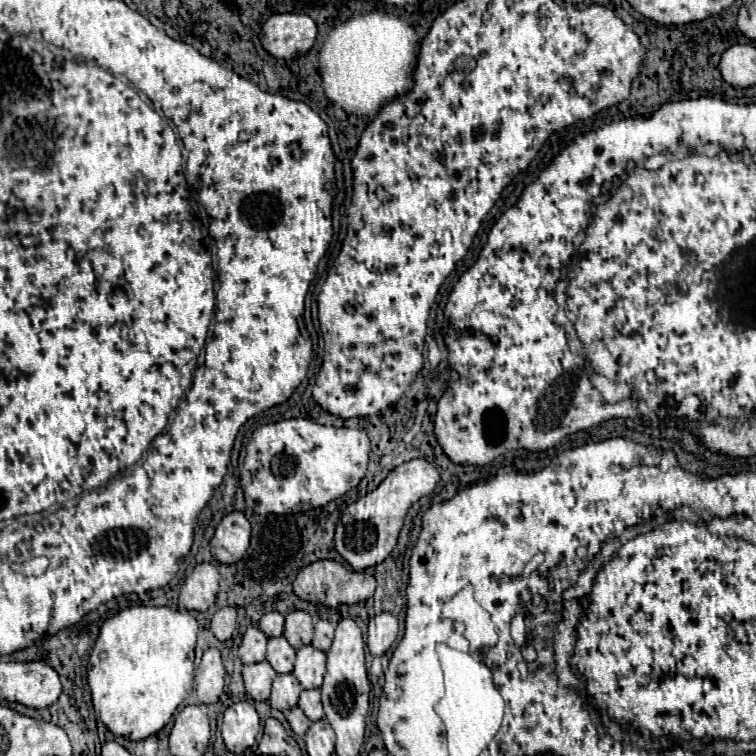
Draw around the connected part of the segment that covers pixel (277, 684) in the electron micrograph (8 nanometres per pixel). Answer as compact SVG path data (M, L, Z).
M292 673L278 675L274 679L274 685L272 685L270 707L278 709L278 711L292 709L292 707L296 707L300 693L302 693L302 687L300 687L300 683L296 681L296 677Z

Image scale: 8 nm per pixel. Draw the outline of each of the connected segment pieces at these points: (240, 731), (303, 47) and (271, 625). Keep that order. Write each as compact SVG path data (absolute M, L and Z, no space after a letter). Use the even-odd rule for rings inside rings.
M240 701L240 703L232 703L224 711L222 739L228 751L244 753L248 747L256 743L258 731L260 731L260 721L254 705Z
M282 13L272 15L262 25L262 47L280 59L292 59L312 49L316 41L316 23L308 15Z
M270 611L260 619L258 627L266 637L280 637L284 631L284 615L278 611Z

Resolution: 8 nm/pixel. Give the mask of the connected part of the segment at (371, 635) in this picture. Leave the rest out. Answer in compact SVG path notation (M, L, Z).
M380 613L368 623L366 645L374 657L384 655L398 635L398 619L392 613Z

